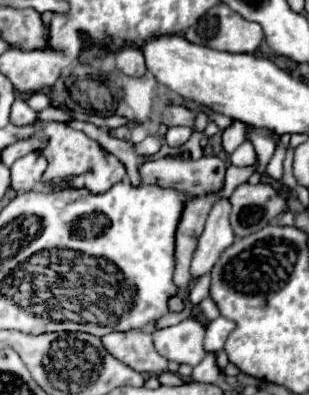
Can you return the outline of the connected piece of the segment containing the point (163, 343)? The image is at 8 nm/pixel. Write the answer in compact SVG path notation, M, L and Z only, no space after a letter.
M186 318L178 326L152 332L152 338L154 338L154 348L166 360L196 366L206 356L206 350L202 344L204 328L198 320Z

